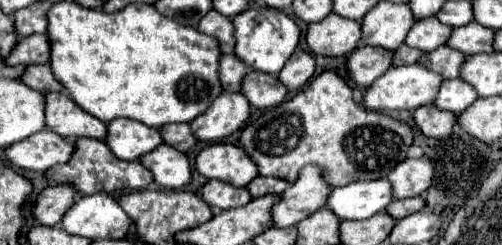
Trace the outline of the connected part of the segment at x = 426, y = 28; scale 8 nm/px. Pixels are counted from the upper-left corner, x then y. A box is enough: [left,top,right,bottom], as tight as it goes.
[405,16,453,52]

